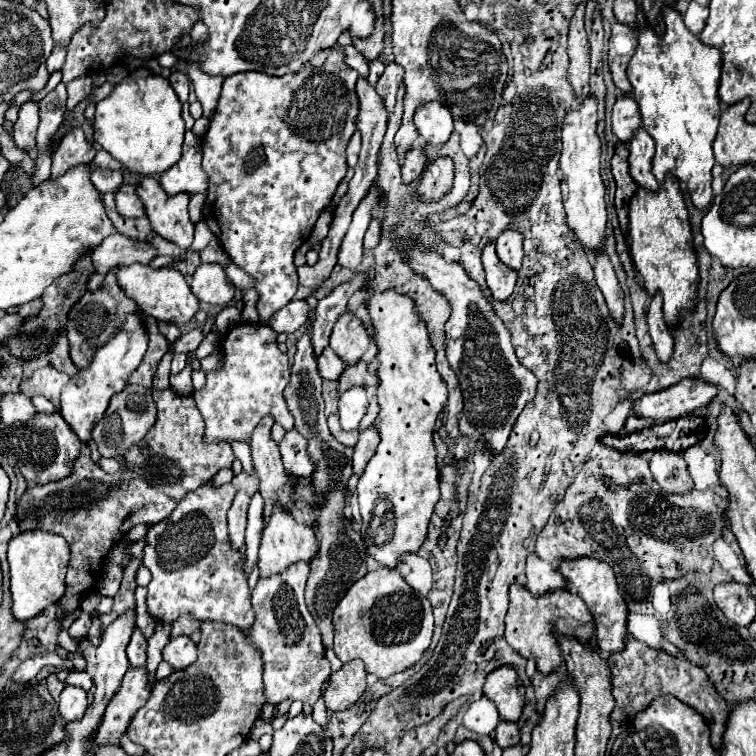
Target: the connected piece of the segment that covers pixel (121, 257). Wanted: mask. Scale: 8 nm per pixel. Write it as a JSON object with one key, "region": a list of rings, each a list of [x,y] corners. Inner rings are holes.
{"region":[[[120,233],[106,237],[92,251],[92,263],[96,265],[98,275],[106,275],[110,269],[122,265],[132,265],[132,263],[146,265],[152,257],[156,257],[156,251],[148,243],[124,237]]]}

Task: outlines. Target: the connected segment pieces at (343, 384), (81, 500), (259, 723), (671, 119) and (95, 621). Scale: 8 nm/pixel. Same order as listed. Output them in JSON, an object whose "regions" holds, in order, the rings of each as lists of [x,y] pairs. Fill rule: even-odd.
{"regions":[[[[360,361],[358,365],[346,369],[340,379],[338,379],[338,393],[344,393],[346,389],[350,389],[352,385],[360,385],[360,387],[374,387],[378,383],[378,377],[368,373],[368,365],[364,361]]],[[[172,389],[152,391],[158,407],[158,419],[148,431],[144,441],[130,447],[122,455],[128,469],[116,475],[106,475],[90,459],[88,445],[82,447],[80,457],[74,461],[70,477],[46,485],[32,485],[18,503],[20,531],[42,529],[62,535],[72,551],[66,593],[60,599],[64,611],[78,607],[78,595],[96,587],[102,575],[102,559],[108,551],[122,541],[122,537],[138,523],[160,523],[176,509],[184,493],[198,489],[204,481],[210,481],[220,469],[232,467],[236,459],[230,443],[204,443],[204,421],[190,395],[176,395]],[[148,445],[148,453],[142,455],[140,447]]],[[[257,719],[256,722],[254,723],[252,729],[250,730],[249,733],[249,738],[258,740],[260,737],[264,734],[272,734],[273,733],[273,728],[270,723],[262,720],[262,719]]],[[[666,7],[666,31],[658,35],[646,21],[642,9],[636,13],[638,21],[638,47],[628,63],[628,79],[632,83],[634,99],[640,105],[640,117],[644,129],[656,143],[652,173],[658,183],[666,173],[686,183],[692,203],[698,209],[706,209],[712,201],[712,167],[714,153],[712,141],[718,129],[720,117],[720,65],[722,57],[718,49],[712,49],[694,35],[682,19],[682,13],[674,7]]],[[[93,614],[91,615],[91,627],[88,633],[88,638],[90,642],[94,646],[98,646],[101,642],[101,637],[102,637],[102,630],[101,630],[101,622],[99,620],[99,614]]]]}

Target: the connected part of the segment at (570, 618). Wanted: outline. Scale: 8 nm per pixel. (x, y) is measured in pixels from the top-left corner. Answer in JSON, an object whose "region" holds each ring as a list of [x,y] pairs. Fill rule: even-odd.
{"region":[[[514,583],[514,585],[510,585],[508,597],[510,597],[510,607],[506,613],[504,637],[508,639],[508,645],[514,651],[518,651],[524,659],[536,661],[536,667],[542,673],[550,673],[562,661],[560,647],[552,637],[554,625],[558,627],[560,633],[566,633],[566,635],[570,633],[588,645],[588,639],[592,637],[592,631],[594,631],[594,621],[592,621],[592,615],[588,611],[586,603],[578,595],[570,593],[568,589],[556,589],[552,593],[534,597],[526,587]]]}

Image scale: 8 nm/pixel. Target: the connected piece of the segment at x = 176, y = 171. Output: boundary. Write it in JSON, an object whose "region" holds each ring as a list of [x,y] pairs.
{"region":[[[192,131],[186,133],[184,139],[184,151],[182,151],[182,159],[170,167],[168,171],[164,171],[160,175],[160,183],[162,189],[168,195],[176,195],[176,193],[207,193],[208,177],[202,171],[202,151],[200,151],[200,143],[196,139],[196,135]]]}

